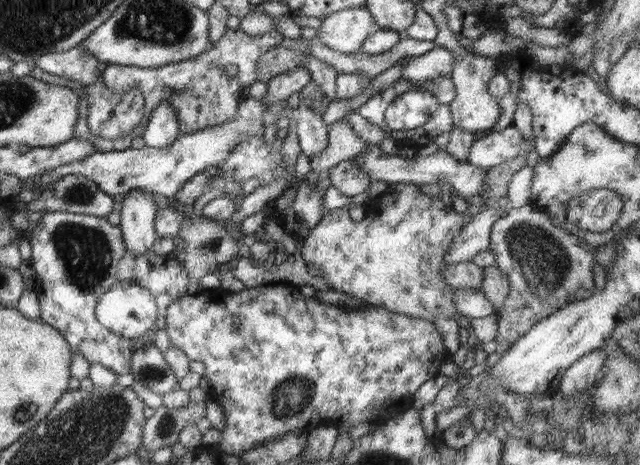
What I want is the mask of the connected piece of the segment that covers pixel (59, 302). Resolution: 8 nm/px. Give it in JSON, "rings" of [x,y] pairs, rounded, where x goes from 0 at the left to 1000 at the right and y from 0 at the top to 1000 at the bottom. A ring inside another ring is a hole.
{"rings":[[[102,454],[69,458],[61,480],[48,480],[50,505],[45,512],[50,529],[45,568],[59,602],[52,626],[64,660],[63,688],[92,712],[113,759],[127,761],[141,785],[158,783],[183,804],[202,804],[208,757],[238,742],[241,718],[258,703],[258,669],[264,654],[294,632],[292,576],[269,544],[242,546],[239,533],[219,548],[203,544],[186,486],[173,482],[166,469]],[[189,602],[230,619],[247,654],[245,699],[222,725],[200,729],[178,718],[148,682],[155,641]]]}

